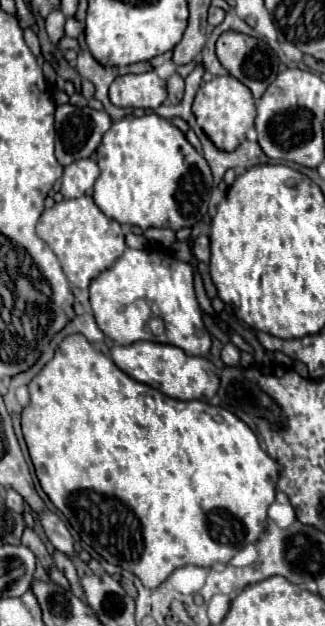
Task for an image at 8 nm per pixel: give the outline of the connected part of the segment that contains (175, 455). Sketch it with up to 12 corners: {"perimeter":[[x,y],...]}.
{"perimeter":[[82,334],[28,384],[42,490],[158,588],[264,532],[280,464]]}

